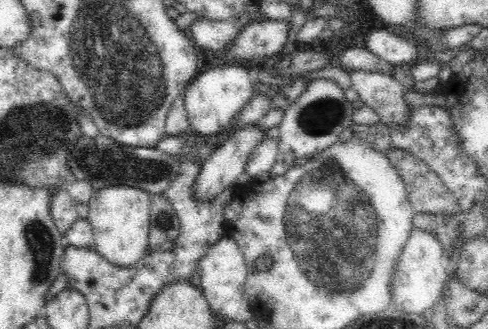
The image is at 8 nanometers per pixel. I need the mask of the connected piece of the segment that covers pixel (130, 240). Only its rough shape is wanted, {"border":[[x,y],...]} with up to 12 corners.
{"border":[[133,186],[92,194],[97,253],[135,266],[149,251],[152,195]]}

